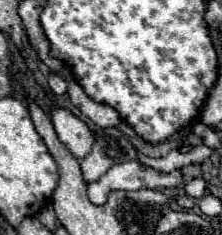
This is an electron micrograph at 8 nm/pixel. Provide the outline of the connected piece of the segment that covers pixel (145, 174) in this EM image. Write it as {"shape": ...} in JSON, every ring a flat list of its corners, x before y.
{"shape":[[124,162,112,166,100,180,88,186,88,198,94,204,104,204,112,190,140,190,140,188,172,188,182,180,180,170,158,174,152,168,142,168,140,162]]}

